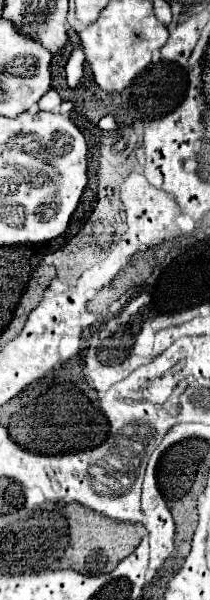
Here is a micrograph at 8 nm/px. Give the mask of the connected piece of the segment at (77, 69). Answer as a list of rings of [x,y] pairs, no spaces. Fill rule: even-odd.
[[[81,47],[73,49],[69,61],[67,61],[67,87],[75,89],[83,77],[83,65],[85,65],[85,53]]]

